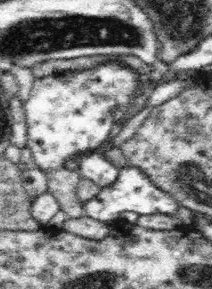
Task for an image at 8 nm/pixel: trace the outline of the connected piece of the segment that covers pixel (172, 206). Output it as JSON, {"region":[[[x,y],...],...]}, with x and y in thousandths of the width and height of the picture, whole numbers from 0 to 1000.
{"region":[[[599,574],[561,585],[557,619],[509,647],[481,647],[453,682],[396,699],[396,744],[533,775],[557,765],[557,747],[575,730],[632,730],[656,747],[774,740],[835,744],[849,702],[830,696],[797,668],[764,661],[741,640],[679,602],[660,585],[627,574]]]}

